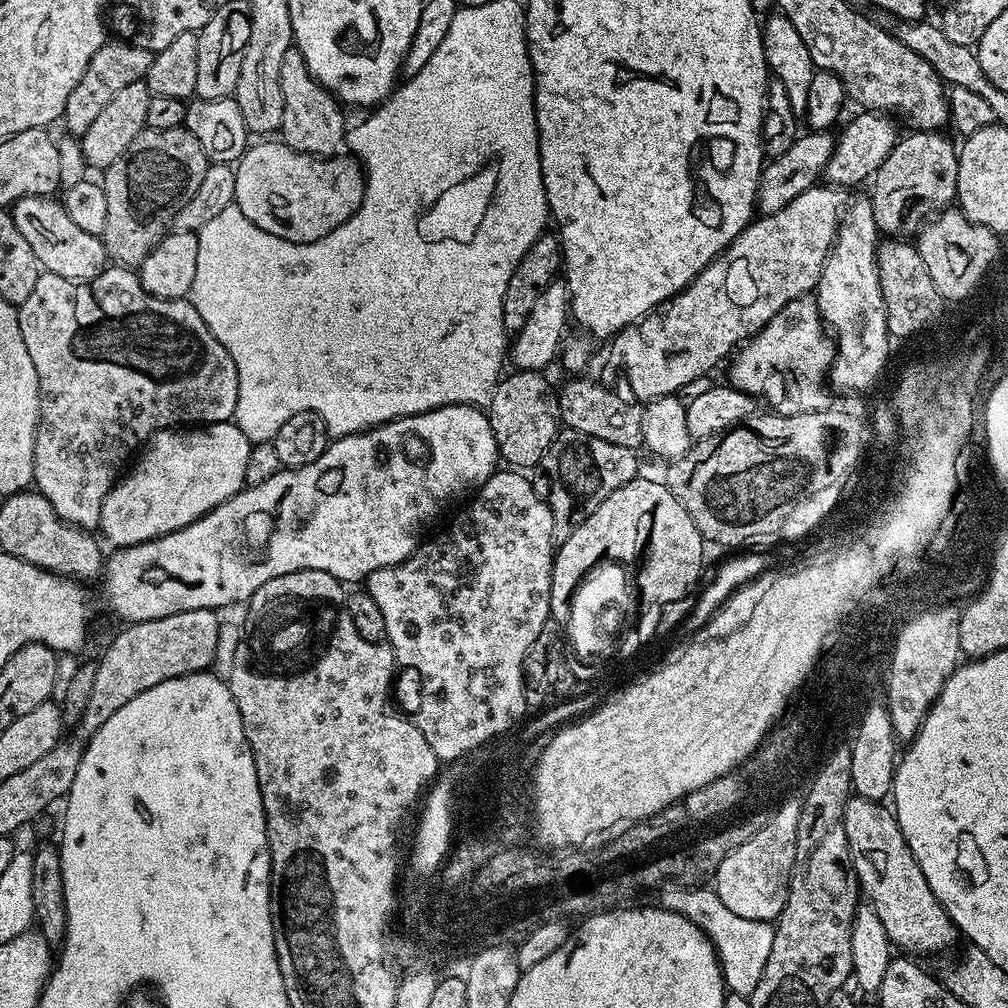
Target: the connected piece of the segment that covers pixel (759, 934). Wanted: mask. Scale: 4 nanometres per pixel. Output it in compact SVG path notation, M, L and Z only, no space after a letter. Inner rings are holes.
M669 886L663 889L659 896L659 907L682 914L707 934L716 948L716 957L720 959L720 972L724 976L727 989L751 997L770 956L775 925L771 921L752 920L736 915L724 905L722 898L718 898L715 890L708 886L698 888Z

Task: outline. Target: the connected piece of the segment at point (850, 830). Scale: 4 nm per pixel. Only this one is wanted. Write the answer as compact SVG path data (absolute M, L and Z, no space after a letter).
M853 794L846 802L844 825L863 899L878 914L878 922L893 945L908 954L944 952L954 947L958 941L956 924L934 898L934 890L930 890L930 882L926 882L926 874L922 874L922 866L918 866L898 826L895 811L887 803Z

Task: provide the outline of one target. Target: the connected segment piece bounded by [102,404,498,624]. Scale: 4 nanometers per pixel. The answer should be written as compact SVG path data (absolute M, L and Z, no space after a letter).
M447 404L422 414L387 420L384 424L377 424L375 428L369 428L367 432L356 432L352 436L333 439L329 443L328 449L317 460L306 466L301 468L281 467L280 471L270 478L266 478L266 482L249 484L241 488L229 500L222 502L214 510L207 512L202 519L195 520L182 530L135 544L129 548L116 548L113 556L107 557L102 569L104 600L108 603L109 610L118 619L124 620L120 622L137 624L143 620L166 618L170 614L178 614L186 610L202 610L203 608L221 610L220 608L226 607L227 604L240 604L243 600L244 603L251 601L258 586L266 586L266 582L270 582L270 578L278 578L278 574L290 574L294 570L326 570L326 574L334 574L334 578L345 582L367 581L369 574L374 570L382 570L386 566L400 564L407 556L411 556L425 539L424 531L455 500L462 499L461 501L463 501L469 494L475 493L476 489L481 488L492 477L492 473L497 471L497 468L498 453L494 442L494 430L490 430L488 417L479 407L471 404Z

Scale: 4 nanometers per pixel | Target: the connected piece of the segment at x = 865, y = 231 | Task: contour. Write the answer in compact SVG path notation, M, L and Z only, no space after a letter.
M860 196L843 209L836 240L828 253L814 299L820 307L820 319L834 337L832 366L828 369L831 387L840 392L864 392L880 376L888 360L888 323L882 302L882 286L878 282L876 245L878 229L874 222L872 201Z

